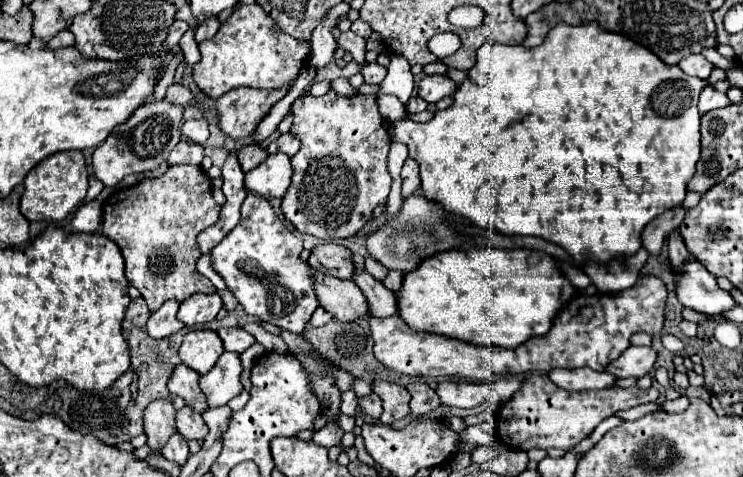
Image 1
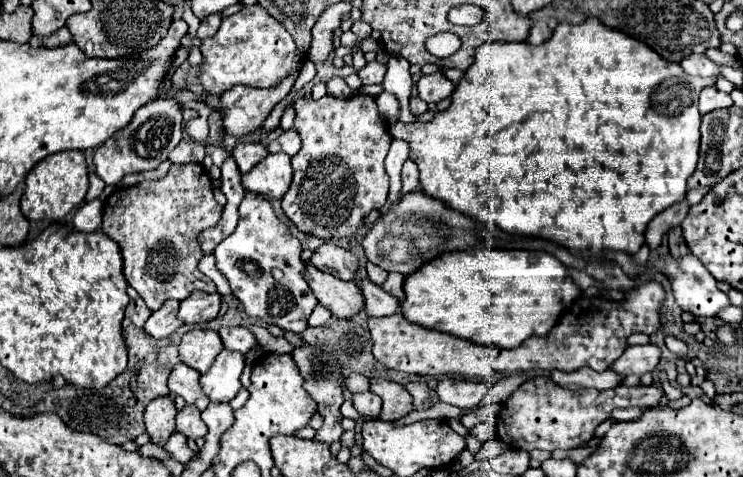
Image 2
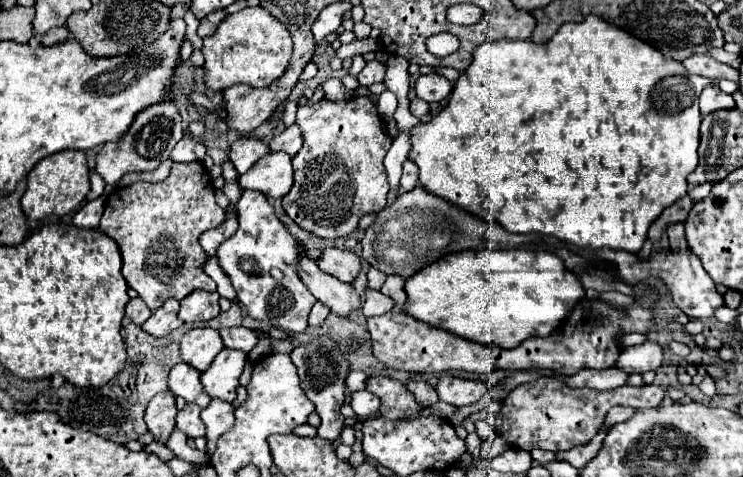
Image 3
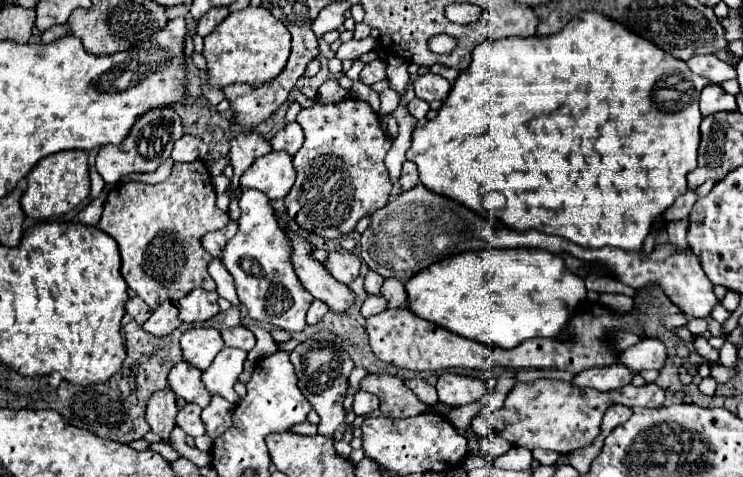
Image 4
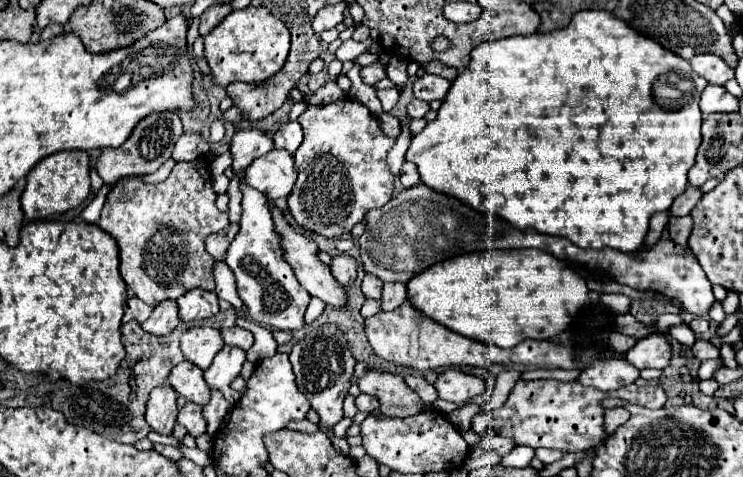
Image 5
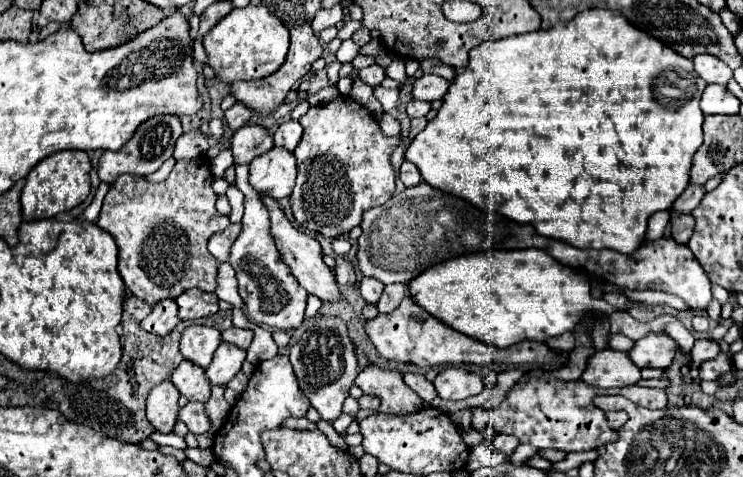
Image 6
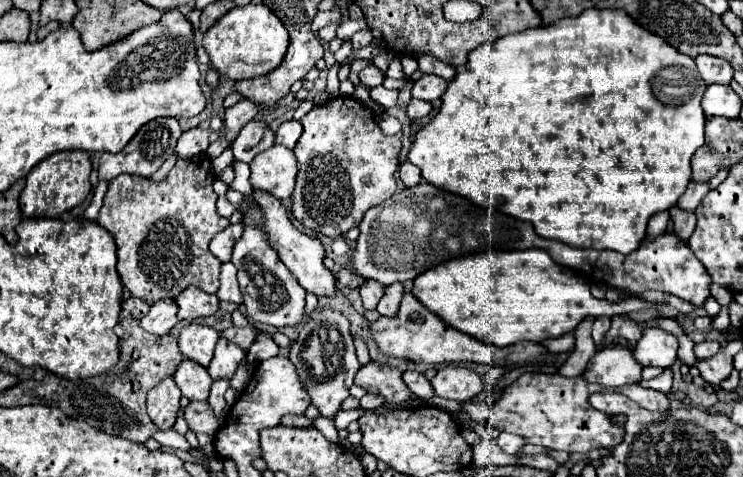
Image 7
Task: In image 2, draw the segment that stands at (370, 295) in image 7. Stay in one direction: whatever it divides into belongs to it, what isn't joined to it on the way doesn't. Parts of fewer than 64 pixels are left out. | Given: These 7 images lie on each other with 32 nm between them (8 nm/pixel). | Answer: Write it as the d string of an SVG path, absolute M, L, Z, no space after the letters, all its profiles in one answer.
M368 262L366 272L368 272L368 280L370 280L372 284L376 284L376 286L382 286L382 284L384 284L384 280L388 278L388 274L386 274L386 272L382 272L382 270L378 270L378 266L374 266L372 262Z

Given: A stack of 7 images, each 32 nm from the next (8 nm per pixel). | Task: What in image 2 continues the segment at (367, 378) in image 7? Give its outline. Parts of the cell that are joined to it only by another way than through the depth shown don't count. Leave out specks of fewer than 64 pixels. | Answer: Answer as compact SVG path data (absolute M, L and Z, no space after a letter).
M374 378L374 380L370 380L370 392L378 394L382 398L380 418L386 422L394 422L398 418L404 418L406 414L410 414L414 410L410 392L398 382Z

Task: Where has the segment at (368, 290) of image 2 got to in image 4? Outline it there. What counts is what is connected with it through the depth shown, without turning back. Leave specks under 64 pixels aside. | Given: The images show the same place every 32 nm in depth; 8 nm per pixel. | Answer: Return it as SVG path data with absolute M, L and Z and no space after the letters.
M368 296L368 300L366 300L364 306L362 306L362 316L368 318L368 316L380 314L380 312L384 312L384 310L386 310L386 300L384 300L384 296L380 296L380 298Z

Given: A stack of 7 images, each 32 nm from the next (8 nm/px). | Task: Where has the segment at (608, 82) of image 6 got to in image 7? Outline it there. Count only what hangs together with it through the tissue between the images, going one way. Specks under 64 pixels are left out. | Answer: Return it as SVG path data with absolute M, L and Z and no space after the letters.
M590 8L574 18L562 18L550 26L538 26L532 30L522 30L500 38L498 42L484 44L478 50L472 50L468 56L468 64L456 78L448 84L442 96L440 112L416 134L416 142L410 148L408 160L418 164L424 180L434 186L442 186L454 194L466 196L478 204L500 204L500 208L526 222L534 224L534 230L542 234L542 238L558 238L570 242L578 248L608 248L620 254L634 252L642 238L646 236L646 226L650 216L662 210L670 210L678 202L678 198L686 192L690 182L690 160L694 152L704 146L704 112L700 100L706 92L706 82L702 82L694 58L688 54L680 54L674 46L670 46L662 36L652 34L642 28L628 16L624 10L608 10L608 8Z

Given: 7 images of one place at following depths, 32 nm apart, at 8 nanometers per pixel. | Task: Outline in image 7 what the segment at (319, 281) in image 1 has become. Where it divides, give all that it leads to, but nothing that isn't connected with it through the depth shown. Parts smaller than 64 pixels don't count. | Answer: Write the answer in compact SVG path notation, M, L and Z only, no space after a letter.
M254 190L254 194L248 198L244 196L242 198L242 216L246 216L248 208L250 206L258 206L264 214L264 232L268 234L268 244L278 252L280 260L286 264L286 268L298 278L300 286L316 296L332 296L334 294L334 276L330 274L330 270L324 266L324 246L318 238L312 238L300 230L296 230L292 226L292 222L288 220L288 214L286 214L286 208L282 206L282 202L268 194L268 192L262 192L262 190Z

